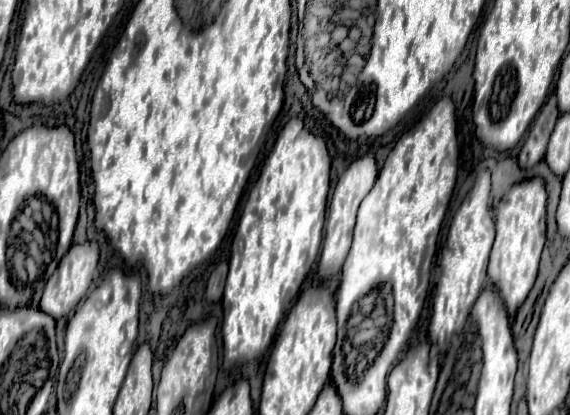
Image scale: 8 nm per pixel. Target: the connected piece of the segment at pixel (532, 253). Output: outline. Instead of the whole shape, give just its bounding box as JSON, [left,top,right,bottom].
[489,178,547,316]

